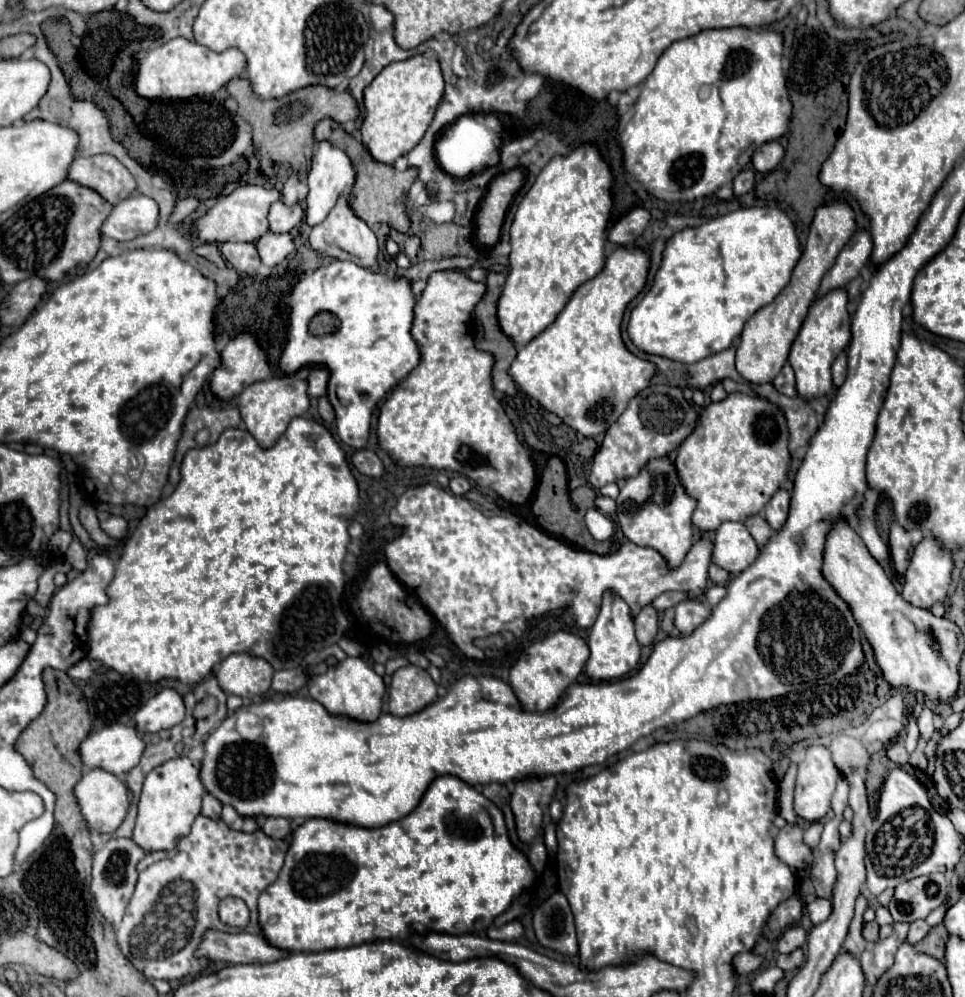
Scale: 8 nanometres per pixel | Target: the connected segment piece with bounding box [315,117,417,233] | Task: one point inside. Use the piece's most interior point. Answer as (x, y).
(380, 194)

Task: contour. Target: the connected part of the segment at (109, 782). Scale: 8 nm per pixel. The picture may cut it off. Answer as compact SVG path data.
M89 769L75 785L75 797L89 829L97 833L113 833L129 809L125 783L105 769Z

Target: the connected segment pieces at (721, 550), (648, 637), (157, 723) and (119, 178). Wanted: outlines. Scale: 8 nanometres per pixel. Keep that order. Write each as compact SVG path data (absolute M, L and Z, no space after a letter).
M727 521L713 535L713 563L737 575L759 555L759 547L743 523Z
M647 605L641 609L641 613L635 617L635 633L641 645L651 645L659 629L659 613L653 609L653 605Z
M167 687L155 697L151 697L137 713L135 725L139 733L155 733L159 729L171 729L185 719L185 703L183 697L173 689Z
M109 155L75 157L69 167L69 179L95 189L111 205L121 203L125 197L131 197L137 191L135 177L129 173L129 169Z

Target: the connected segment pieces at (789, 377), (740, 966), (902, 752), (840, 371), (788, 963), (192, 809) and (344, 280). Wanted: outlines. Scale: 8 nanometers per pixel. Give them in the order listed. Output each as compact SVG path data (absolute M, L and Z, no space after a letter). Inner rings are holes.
M789 363L783 365L781 373L773 379L773 385L775 385L775 389L777 389L779 393L783 393L783 395L787 395L787 397L797 397L797 395L799 395L797 389L795 389L795 375L793 375L793 369L791 369Z
M743 951L743 953L733 957L731 965L733 965L735 975L745 977L745 975L751 975L753 971L757 971L763 965L763 957L759 953L755 953L755 951Z
M905 735L897 737L897 741L893 741L889 747L887 747L887 757L897 763L897 765L905 765L907 759L909 759L909 753L905 749Z
M841 353L833 363L833 385L841 387L845 381L845 375L847 375L847 357L845 353Z
M797 949L797 951L793 951L791 955L779 955L775 963L777 963L777 967L783 969L785 973L789 973L789 971L797 971L799 965L803 963L803 951Z
M177 757L155 767L147 775L139 799L137 823L133 829L133 841L137 845L141 845L145 851L173 849L177 841L191 831L195 817L201 813L201 797L205 793L199 771L199 761L191 761L189 757Z
M304 246L298 252L297 262L291 262L288 271L296 271L298 282L293 291L285 297L289 305L289 333L287 347L281 353L279 369L287 375L295 373L305 365L323 365L329 369L329 399L337 415L337 431L343 443L353 449L363 449L369 439L370 419L377 404L399 381L403 381L421 361L421 353L417 349L417 341L413 341L413 305L415 295L411 281L407 277L387 277L381 271L369 271L359 267L357 263L346 260L333 260L327 263L327 257L321 258L311 248ZM319 311L331 311L339 317L339 329L331 326L333 335L313 335L309 332L309 324L313 315Z

